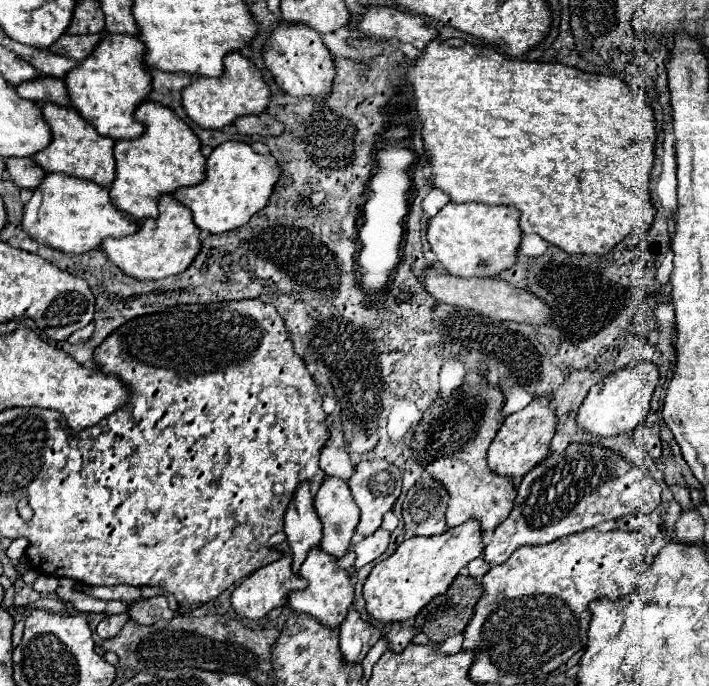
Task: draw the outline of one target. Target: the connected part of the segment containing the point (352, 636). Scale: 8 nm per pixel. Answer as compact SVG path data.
M351 609L341 625L341 653L349 663L361 663L367 651L381 639L383 629L375 623L367 623L361 615Z

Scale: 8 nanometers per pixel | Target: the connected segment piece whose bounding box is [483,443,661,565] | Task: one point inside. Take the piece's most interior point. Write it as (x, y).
(568, 492)

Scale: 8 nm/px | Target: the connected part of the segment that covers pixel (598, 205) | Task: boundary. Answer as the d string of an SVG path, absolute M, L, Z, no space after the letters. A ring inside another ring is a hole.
M459 39L446 41L433 40L421 57L417 65L409 69L407 81L413 85L413 93L417 99L417 111L423 123L423 143L425 151L431 155L429 165L433 165L433 185L445 191L453 203L489 203L489 205L515 205L521 211L521 229L523 233L537 233L547 243L563 249L565 253L583 253L583 255L607 255L617 243L621 243L627 235L639 233L647 235L657 213L651 193L649 193L649 179L651 169L655 163L655 117L653 109L647 103L647 92L643 87L634 85L634 93L629 85L617 77L609 75L595 75L585 73L575 67L567 67L561 63L529 63L521 59L511 59L492 50L489 55L482 52L480 46L476 48Z

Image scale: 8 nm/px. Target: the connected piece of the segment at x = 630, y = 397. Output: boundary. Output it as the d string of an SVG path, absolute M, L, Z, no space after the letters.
M639 361L637 367L621 369L605 379L601 379L597 385L591 387L589 395L585 397L579 413L577 413L577 425L583 431L589 431L593 435L619 435L619 433L631 433L649 413L653 391L659 383L659 369L653 361Z

